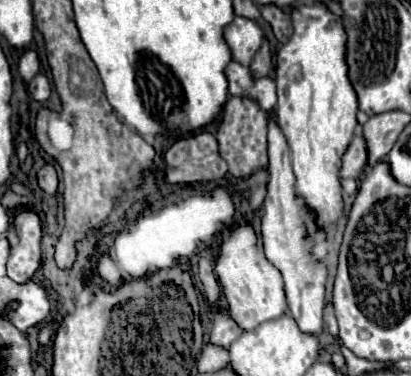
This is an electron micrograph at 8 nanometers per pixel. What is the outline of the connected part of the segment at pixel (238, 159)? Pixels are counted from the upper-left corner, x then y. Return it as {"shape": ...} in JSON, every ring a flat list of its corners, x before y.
{"shape":[[229,97,223,105,221,121,217,125,219,155,227,161,229,175,249,177,257,169,267,167,267,113,251,97]]}

